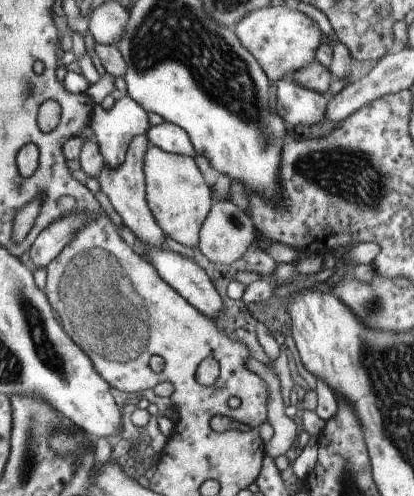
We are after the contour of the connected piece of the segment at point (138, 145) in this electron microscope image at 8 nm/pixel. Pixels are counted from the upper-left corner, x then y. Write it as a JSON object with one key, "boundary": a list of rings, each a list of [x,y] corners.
{"boundary":[[[145,134],[135,135],[129,141],[128,149],[125,151],[125,160],[115,170],[108,169],[103,165],[103,168],[97,173],[96,180],[99,183],[99,189],[106,195],[110,205],[120,216],[123,225],[128,227],[135,237],[146,246],[166,250],[167,245],[164,243],[165,233],[156,225],[145,200],[142,158],[148,144],[149,141]]]}

